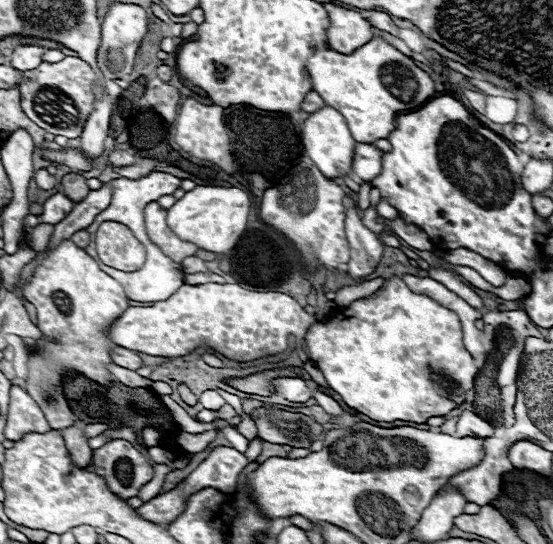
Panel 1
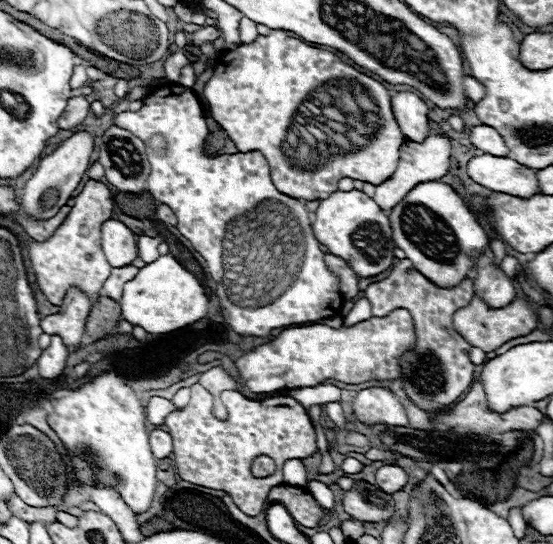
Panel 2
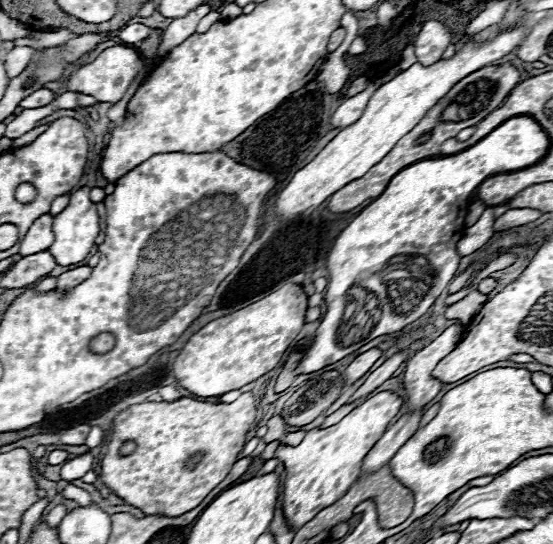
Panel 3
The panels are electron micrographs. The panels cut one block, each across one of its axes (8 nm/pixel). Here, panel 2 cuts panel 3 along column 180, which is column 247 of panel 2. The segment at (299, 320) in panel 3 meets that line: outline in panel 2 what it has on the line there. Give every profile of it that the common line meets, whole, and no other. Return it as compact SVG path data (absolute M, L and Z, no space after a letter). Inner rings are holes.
M404 308L394 310L386 318L372 316L370 320L358 322L354 326L346 326L342 322L340 328L330 328L326 324L304 324L304 326L292 326L282 330L272 342L254 346L252 350L246 350L240 358L234 360L236 370L240 374L240 380L256 394L262 392L274 392L280 388L306 388L316 386L326 380L340 380L346 384L360 384L366 380L396 380L400 378L400 364L398 358L414 348L414 322L410 312Z

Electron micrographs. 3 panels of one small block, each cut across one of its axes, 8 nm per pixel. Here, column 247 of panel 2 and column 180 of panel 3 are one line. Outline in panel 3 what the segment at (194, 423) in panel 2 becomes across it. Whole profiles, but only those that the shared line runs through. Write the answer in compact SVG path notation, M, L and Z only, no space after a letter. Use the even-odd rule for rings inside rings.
M250 392L242 394L238 400L230 404L208 404L194 398L180 398L174 402L140 402L132 404L126 410L118 412L112 426L112 436L108 442L108 452L102 458L100 480L126 504L140 508L144 514L164 514L164 516L180 516L192 508L196 508L206 494L224 480L230 472L232 464L238 460L240 450L246 444L246 434L256 418L256 400ZM124 442L136 442L136 450L130 456L120 456L118 450ZM202 454L196 466L188 466L190 458Z

